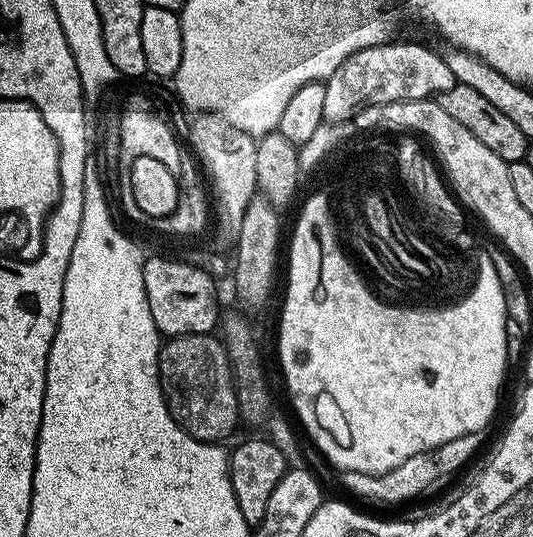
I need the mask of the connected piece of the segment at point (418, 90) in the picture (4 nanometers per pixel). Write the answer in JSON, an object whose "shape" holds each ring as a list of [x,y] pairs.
{"shape":[[[390,42],[359,50],[343,62],[324,81],[323,114],[329,122],[349,122],[368,104],[386,104],[396,100],[428,100],[441,92],[451,90],[457,84],[440,51],[432,52],[421,44],[397,44]]]}

